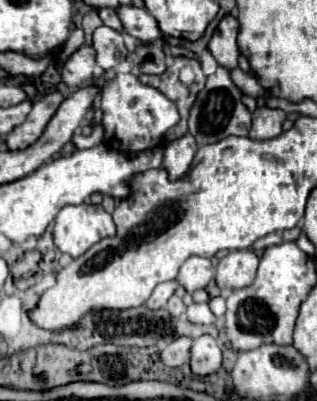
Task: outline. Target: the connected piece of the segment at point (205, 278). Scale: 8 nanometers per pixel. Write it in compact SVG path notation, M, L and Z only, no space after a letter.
M189 257L177 275L177 281L187 289L187 293L193 293L197 289L205 289L209 281L215 275L215 267L211 259L207 257Z

